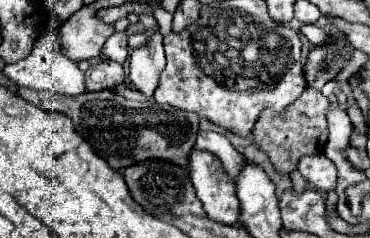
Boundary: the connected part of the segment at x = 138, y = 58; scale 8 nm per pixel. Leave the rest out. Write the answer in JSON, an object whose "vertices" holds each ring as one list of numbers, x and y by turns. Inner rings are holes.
{"vertices":[[156,31,146,47,132,51,130,55,130,81,132,85,144,95,152,97,158,85,160,71,164,69,164,47,162,47,162,35]]}

